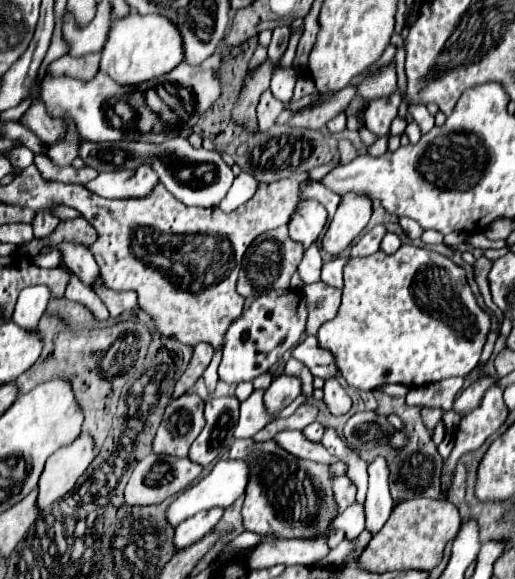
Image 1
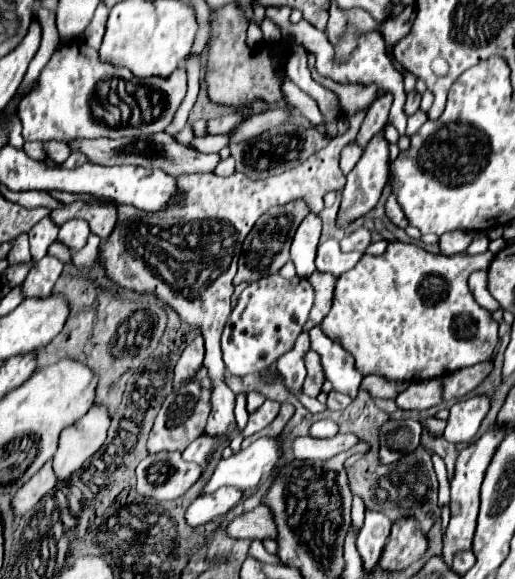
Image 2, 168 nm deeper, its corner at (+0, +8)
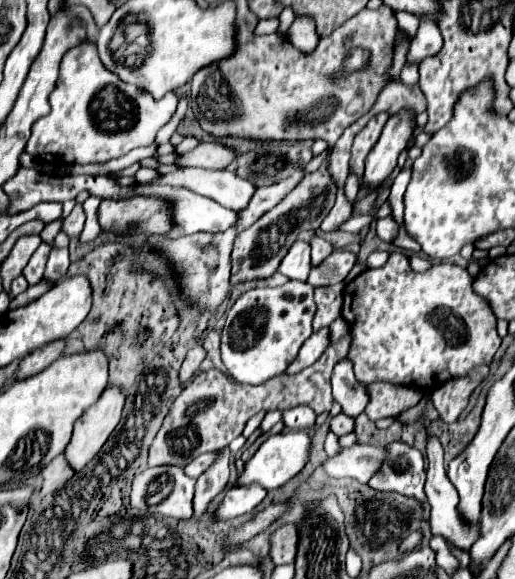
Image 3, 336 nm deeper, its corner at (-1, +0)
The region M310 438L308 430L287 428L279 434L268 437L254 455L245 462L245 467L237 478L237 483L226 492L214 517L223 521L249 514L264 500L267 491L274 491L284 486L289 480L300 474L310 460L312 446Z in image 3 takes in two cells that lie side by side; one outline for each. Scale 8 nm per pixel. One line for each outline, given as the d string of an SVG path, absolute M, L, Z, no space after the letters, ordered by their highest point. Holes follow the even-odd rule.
M285 428L279 434L271 435L256 450L254 455L245 462L243 472L237 478L239 484L258 483L266 491L274 491L284 486L289 480L292 480L297 474L300 474L310 460L310 440L308 430L295 430Z
M236 483L226 492L214 517L223 521L249 514L264 500L266 495L266 489L258 483Z

